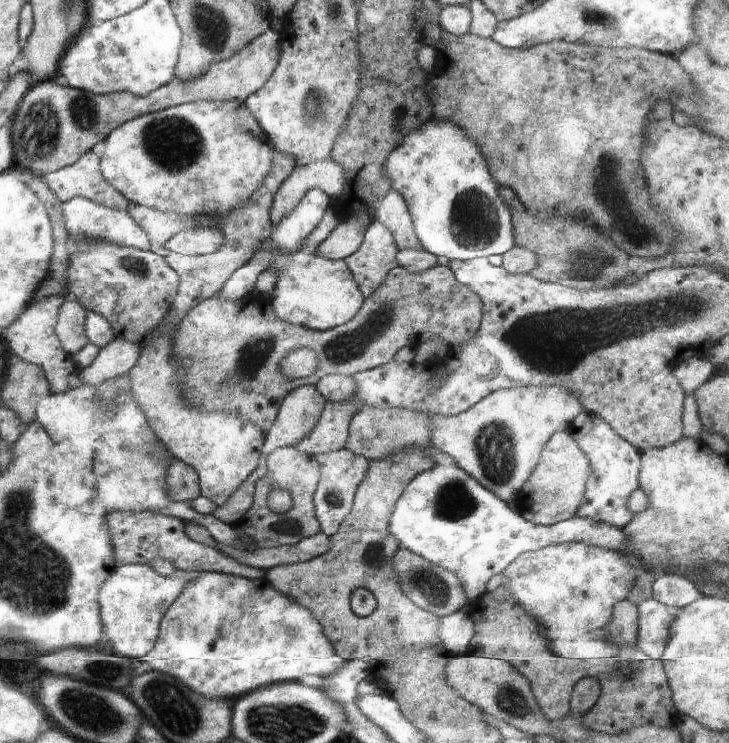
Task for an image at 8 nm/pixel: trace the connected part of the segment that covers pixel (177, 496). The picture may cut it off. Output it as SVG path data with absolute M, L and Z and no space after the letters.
M176 460L170 470L168 470L168 478L166 478L166 496L174 502L187 502L201 496L201 484L198 472L194 472L194 468L186 466L184 462Z

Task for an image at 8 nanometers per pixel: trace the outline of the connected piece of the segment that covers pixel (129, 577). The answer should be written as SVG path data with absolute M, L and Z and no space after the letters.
M125 564L114 568L110 576L100 584L100 620L104 624L97 650L116 656L142 658L148 654L158 638L158 626L170 605L182 594L190 582L202 574L196 571L176 570L174 574L158 574L148 564Z

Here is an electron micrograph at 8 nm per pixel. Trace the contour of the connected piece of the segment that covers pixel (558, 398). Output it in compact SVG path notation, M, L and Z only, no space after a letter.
M534 386L514 387L510 389L498 389L485 396L468 410L457 415L446 416L440 412L425 412L432 420L434 426L433 446L446 452L452 457L453 462L458 465L468 476L478 480L480 485L494 492L505 503L512 502L512 498L524 488L528 478L532 476L538 456L542 448L546 446L548 438L558 431L568 430L572 420L582 412L578 398L558 386Z

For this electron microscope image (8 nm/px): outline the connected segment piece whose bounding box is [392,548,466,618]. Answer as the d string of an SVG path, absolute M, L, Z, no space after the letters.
M398 548L392 560L392 566L394 566L396 578L402 586L402 590L418 608L441 618L446 614L456 612L458 608L462 608L466 604L466 590L462 588L462 580L458 578L458 574L436 566L428 560L424 560L422 556L404 548Z

